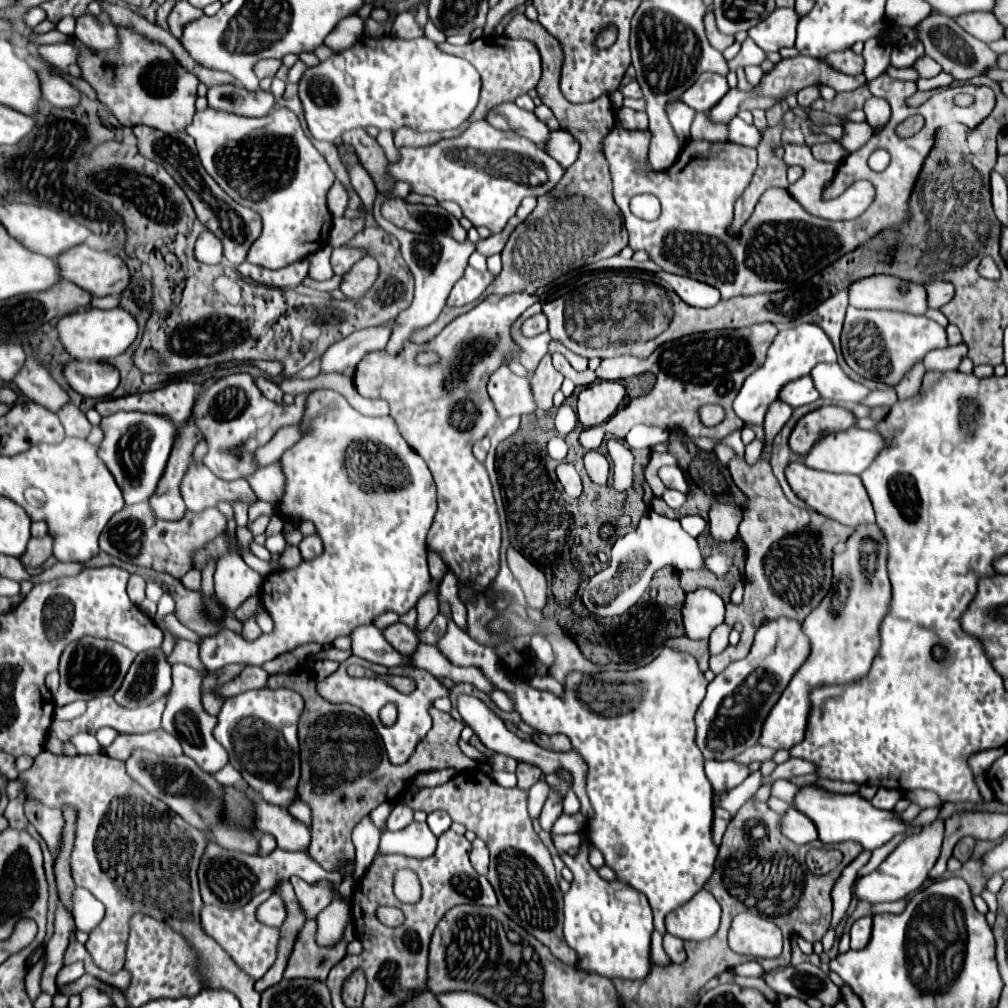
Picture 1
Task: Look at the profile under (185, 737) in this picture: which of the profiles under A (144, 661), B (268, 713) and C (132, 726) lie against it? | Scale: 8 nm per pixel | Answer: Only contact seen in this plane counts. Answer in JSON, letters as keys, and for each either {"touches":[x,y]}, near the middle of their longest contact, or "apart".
{"A":{"touches":[171,681]},"B":{"touches":[218,741]},"C":{"touches":[163,711]}}

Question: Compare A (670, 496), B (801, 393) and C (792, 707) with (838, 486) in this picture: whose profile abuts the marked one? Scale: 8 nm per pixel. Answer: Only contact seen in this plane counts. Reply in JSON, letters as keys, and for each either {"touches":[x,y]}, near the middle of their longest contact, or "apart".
{"A":"apart","B":"apart","C":{"touches":[863,523]}}

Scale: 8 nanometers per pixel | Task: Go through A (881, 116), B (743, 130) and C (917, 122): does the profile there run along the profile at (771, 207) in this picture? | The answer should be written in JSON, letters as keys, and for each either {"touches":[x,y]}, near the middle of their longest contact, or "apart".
{"A":{"touches":[890,109]},"B":{"touches":[742,145]},"C":{"touches":[906,119]}}

